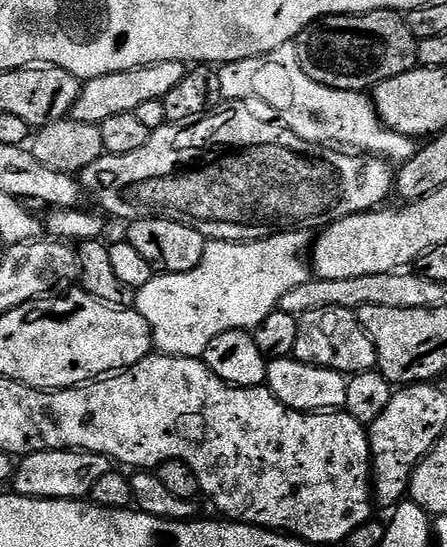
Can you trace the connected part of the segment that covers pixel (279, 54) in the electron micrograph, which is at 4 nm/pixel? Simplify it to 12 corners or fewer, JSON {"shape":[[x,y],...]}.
{"shape":[[292,43],[223,64],[225,100],[265,103],[302,141],[404,163],[367,94],[306,77]]}

